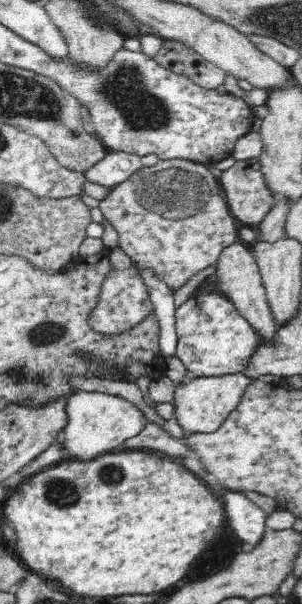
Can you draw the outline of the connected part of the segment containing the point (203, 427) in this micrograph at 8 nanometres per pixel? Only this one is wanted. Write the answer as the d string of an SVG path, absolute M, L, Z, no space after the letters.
M242 373L187 378L182 386L176 388L172 403L178 426L187 433L214 433L214 431L218 431L230 413L238 407L246 384L255 379L246 377Z

